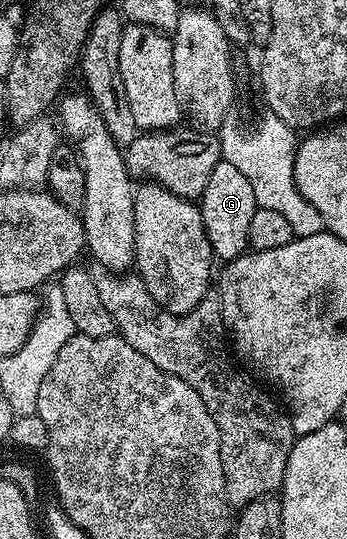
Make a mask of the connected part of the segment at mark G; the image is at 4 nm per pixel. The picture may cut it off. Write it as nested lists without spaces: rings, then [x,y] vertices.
[[[223,161],[214,165],[214,173],[210,173],[210,181],[198,200],[198,206],[202,213],[206,237],[210,241],[210,249],[217,260],[237,259],[249,250],[250,221],[257,206],[254,189],[250,189],[250,181],[246,181],[239,169],[234,169],[234,165]]]

